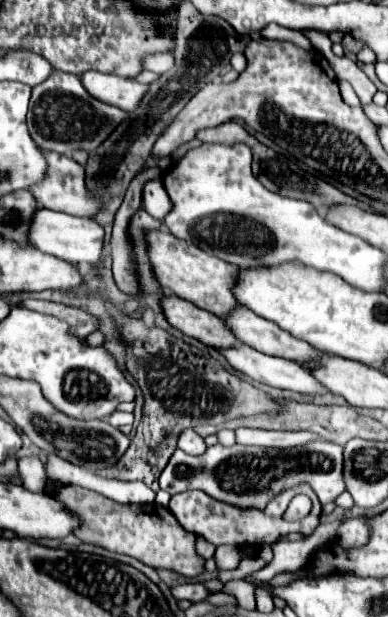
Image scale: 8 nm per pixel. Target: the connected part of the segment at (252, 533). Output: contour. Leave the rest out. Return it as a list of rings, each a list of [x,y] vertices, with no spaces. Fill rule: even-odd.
[[[295,486],[293,490],[281,492],[273,502],[269,502],[265,512],[259,512],[259,510],[237,510],[235,506],[225,506],[223,502],[217,502],[217,500],[209,498],[201,490],[187,490],[187,492],[175,494],[175,496],[171,496],[171,502],[169,502],[169,512],[179,520],[179,524],[187,532],[203,536],[207,542],[211,542],[215,546],[231,544],[231,546],[239,546],[239,548],[243,544],[253,544],[253,542],[257,542],[257,544],[271,544],[277,538],[287,536],[291,532],[299,532],[303,536],[311,534],[317,528],[319,510],[321,510],[321,506],[317,502],[317,496],[313,494],[313,490],[309,490],[309,486]],[[297,494],[307,494],[313,500],[313,510],[311,510],[311,516],[309,516],[311,522],[305,522],[305,518],[297,520],[297,522],[287,522],[283,518],[291,498],[297,496]]]

